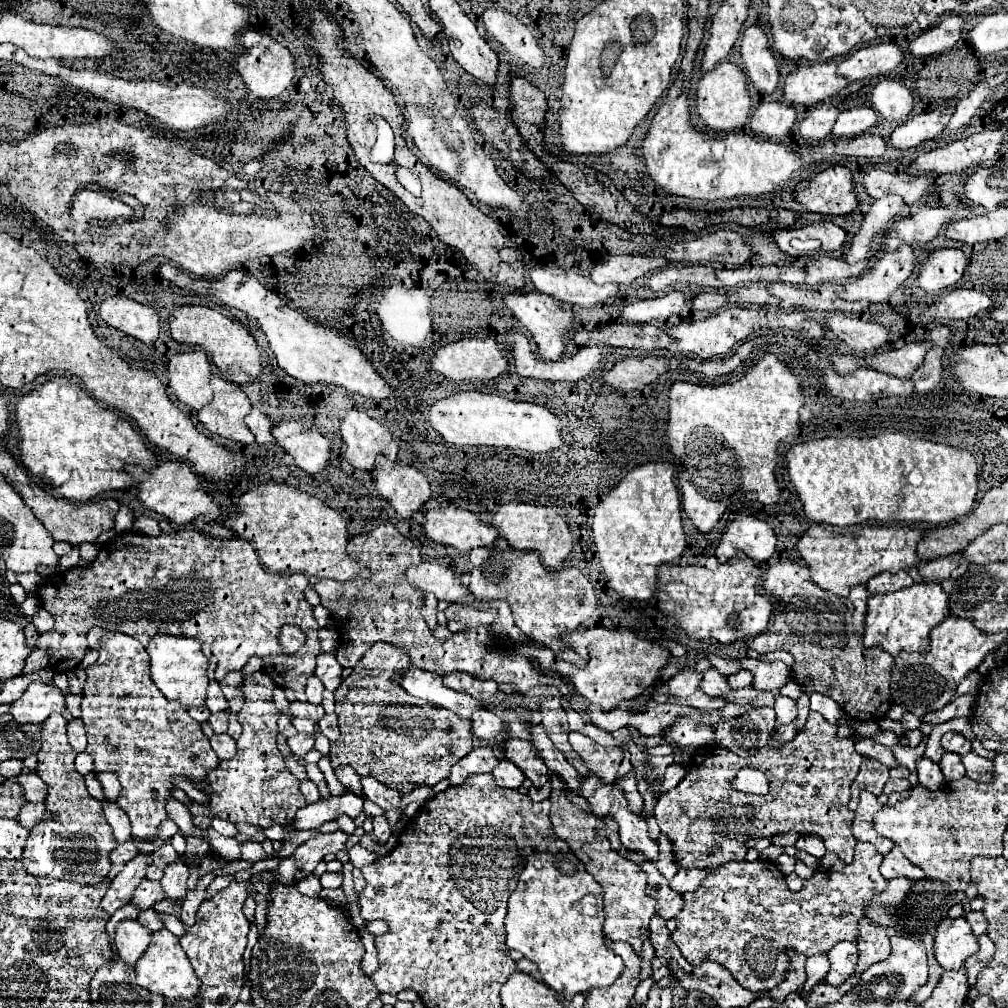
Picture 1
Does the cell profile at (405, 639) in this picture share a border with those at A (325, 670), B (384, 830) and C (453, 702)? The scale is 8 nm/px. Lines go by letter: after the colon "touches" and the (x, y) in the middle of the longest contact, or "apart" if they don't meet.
A: touches (338, 661)
B: apart
C: touches (426, 670)

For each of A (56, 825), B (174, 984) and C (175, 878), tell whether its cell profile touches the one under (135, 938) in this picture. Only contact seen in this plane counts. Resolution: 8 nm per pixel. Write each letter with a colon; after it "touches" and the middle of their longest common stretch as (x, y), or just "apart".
A: apart
B: touches (145, 949)
C: apart

